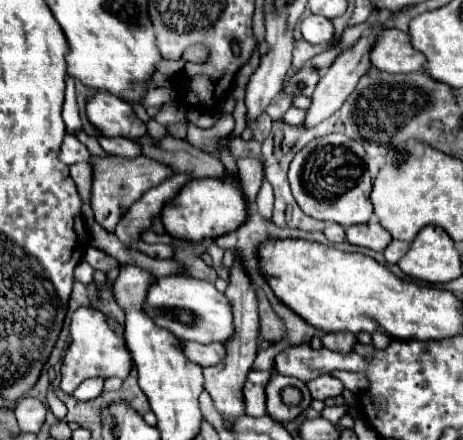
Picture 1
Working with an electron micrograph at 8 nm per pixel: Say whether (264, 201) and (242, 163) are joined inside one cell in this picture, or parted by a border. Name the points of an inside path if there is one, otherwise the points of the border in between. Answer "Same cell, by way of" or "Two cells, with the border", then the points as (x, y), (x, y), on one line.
Two cells, with the border (254, 206), (256, 195), (259, 193), (259, 188), (264, 177)

